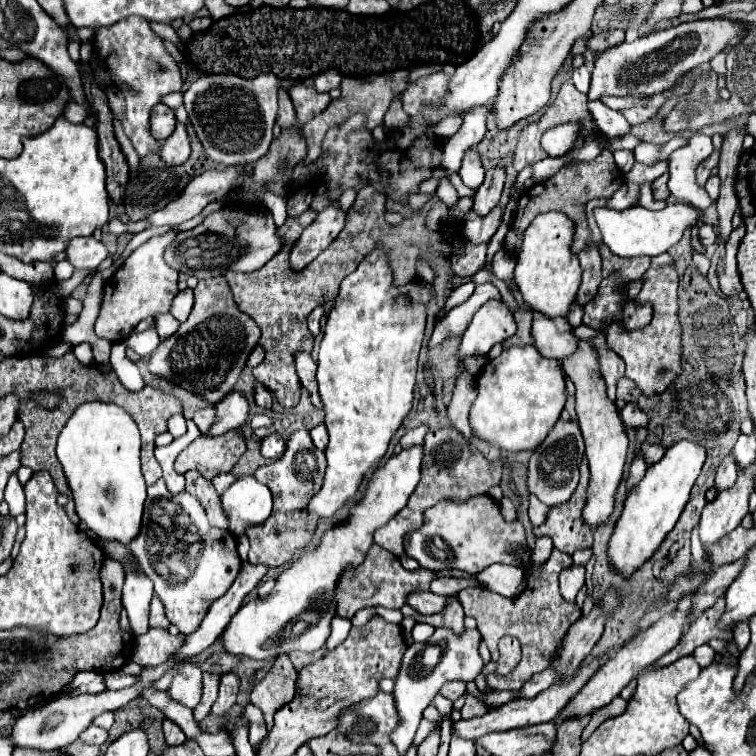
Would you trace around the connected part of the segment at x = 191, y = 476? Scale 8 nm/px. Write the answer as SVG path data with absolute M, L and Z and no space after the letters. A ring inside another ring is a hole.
M190 470L186 474L186 492L194 494L194 498L200 500L200 504L204 506L206 516L210 520L210 526L214 526L214 528L228 528L226 516L224 516L222 506L220 506L220 496L216 494L212 482L206 480L204 476L200 476L198 470Z

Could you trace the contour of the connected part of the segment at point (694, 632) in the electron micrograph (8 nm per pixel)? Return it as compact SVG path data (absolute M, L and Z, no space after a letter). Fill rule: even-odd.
M718 598L718 602L704 610L694 622L692 626L686 630L686 634L682 636L682 640L678 642L678 646L674 646L674 650L670 650L668 654L664 654L656 664L654 668L662 668L662 666L668 666L672 662L676 662L678 658L682 656L690 656L698 646L702 644L708 644L712 638L722 638L722 640L732 640L732 634L728 632L720 632L718 626L716 626L716 620L722 616L724 612L724 598Z

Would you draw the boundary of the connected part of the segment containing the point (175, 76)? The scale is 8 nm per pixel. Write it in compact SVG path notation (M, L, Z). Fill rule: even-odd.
M138 16L124 18L122 22L106 28L98 28L94 32L94 48L102 60L102 66L110 72L110 76L116 80L116 86L124 94L126 106L122 112L122 126L134 150L140 158L146 158L148 154L158 154L158 140L150 134L150 112L162 100L162 96L178 92L182 88L184 80L180 66L168 54L164 40L154 34L150 22Z

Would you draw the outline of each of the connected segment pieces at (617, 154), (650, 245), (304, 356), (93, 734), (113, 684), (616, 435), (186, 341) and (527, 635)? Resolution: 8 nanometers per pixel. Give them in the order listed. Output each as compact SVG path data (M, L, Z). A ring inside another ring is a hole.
M614 150L614 160L622 172L628 172L630 166L634 164L634 154L632 150Z
M682 202L668 204L660 212L652 212L652 210L646 210L642 206L634 206L634 208L622 210L622 212L594 208L594 218L596 218L596 224L602 232L604 244L616 256L632 258L632 256L658 256L658 254L666 252L670 246L674 246L682 238L682 232L686 230L686 226L698 224L700 210L696 210L688 204L682 204Z
M298 350L298 354L294 354L294 360L296 360L296 372L300 376L300 382L302 382L302 386L308 388L308 392L312 396L312 404L316 408L322 408L322 402L318 396L318 386L316 386L316 364L314 364L312 356L304 350Z
M90 724L82 734L80 734L80 740L86 742L86 744L96 744L96 746L102 746L106 740L108 740L108 730L104 728L98 728L94 724Z
M108 670L104 674L104 684L106 684L106 690L120 690L120 688L124 690L136 684L136 676L126 676L122 670Z
M578 340L578 344L580 344L578 352L566 358L562 366L576 386L578 424L586 442L586 458L590 462L590 484L588 484L586 506L582 510L582 520L592 530L596 530L598 526L604 526L610 514L614 512L614 496L616 496L618 484L622 482L622 472L624 472L624 462L626 462L626 452L628 452L628 436L626 436L626 428L622 426L622 418L614 402L606 396L606 384L598 370L596 352L592 350L588 342Z
M224 276L198 280L194 300L188 320L150 354L148 370L202 396L210 404L218 404L246 368L246 360L260 340L260 328L248 314L238 310Z
M552 550L546 564L536 568L534 574L527 577L526 590L518 598L504 598L500 594L494 594L486 588L466 588L458 592L458 598L462 602L464 614L474 618L478 622L478 630L482 634L482 640L486 642L492 660L498 660L498 640L502 636L514 636L520 640L522 646L522 660L508 676L486 676L486 682L498 690L520 690L534 674L550 668L552 660L558 658L560 644L568 632L568 628L580 618L580 610L576 604L564 602L564 598L558 594L558 574L564 568L572 566L572 556Z

